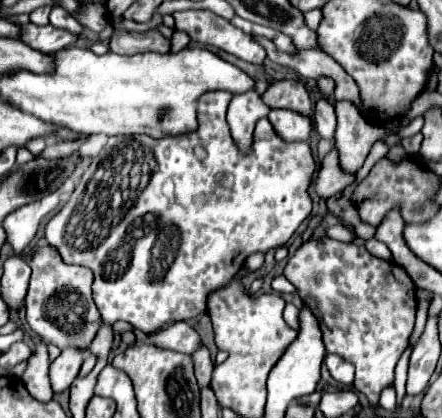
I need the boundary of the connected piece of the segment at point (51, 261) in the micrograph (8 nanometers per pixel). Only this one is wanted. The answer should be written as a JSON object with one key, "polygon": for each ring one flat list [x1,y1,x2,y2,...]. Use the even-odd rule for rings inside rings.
{"polygon":[[39,246,31,258,31,282,29,292,25,298,25,320,29,328,45,342,55,344,57,348,77,348,81,352,87,352,89,344,93,342,99,326,101,326,101,314,93,302,91,296,91,284,93,284,93,272,83,266,71,266,65,264,59,256,57,248,53,246]]}

